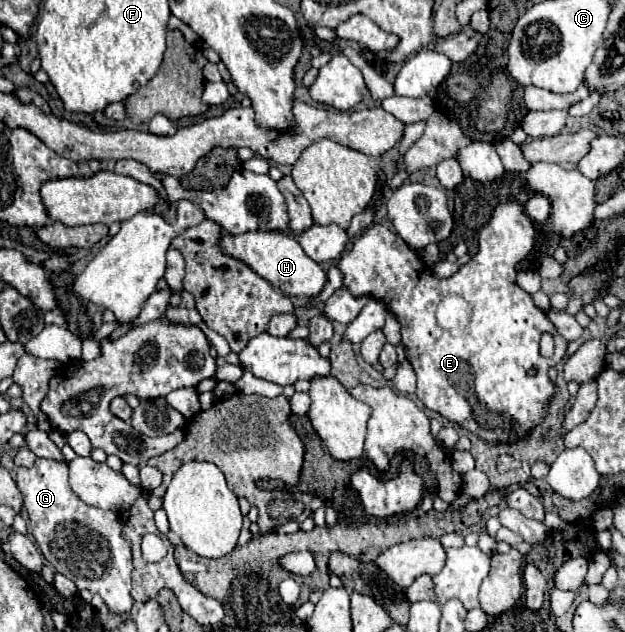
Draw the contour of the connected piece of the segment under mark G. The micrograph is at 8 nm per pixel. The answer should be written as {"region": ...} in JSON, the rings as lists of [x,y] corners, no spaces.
{"region":[[[37,458],[31,468],[19,468],[17,486],[23,494],[23,508],[29,516],[29,532],[35,536],[47,562],[71,578],[77,588],[99,594],[111,614],[127,616],[131,598],[131,546],[121,536],[121,524],[113,510],[81,502],[67,482],[67,464]]]}

